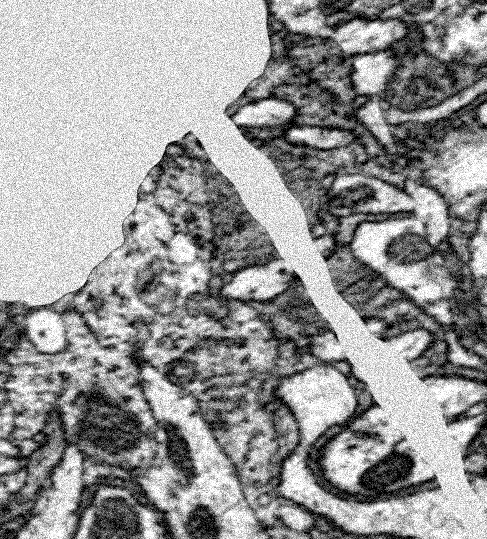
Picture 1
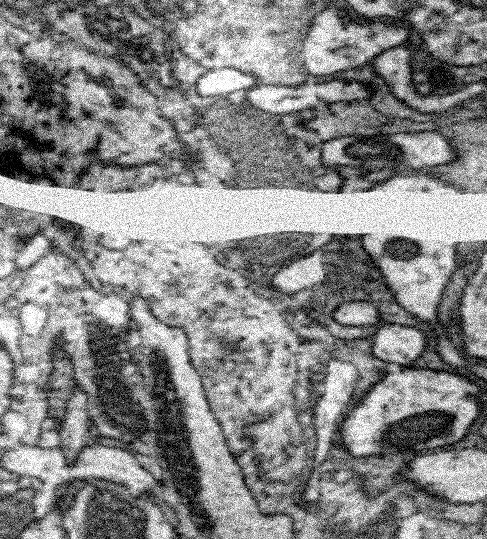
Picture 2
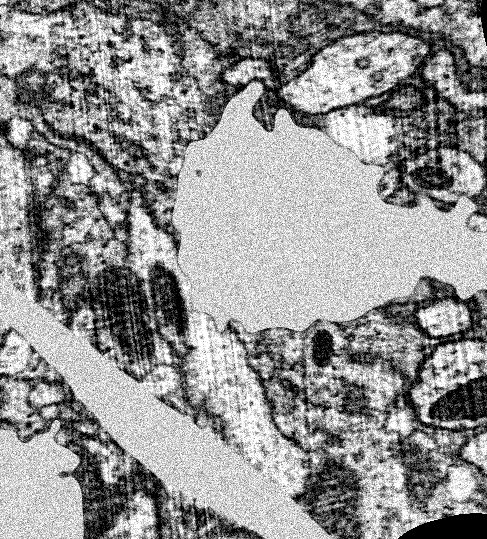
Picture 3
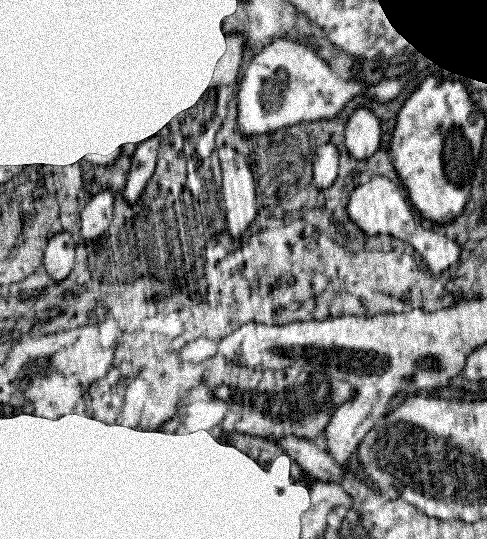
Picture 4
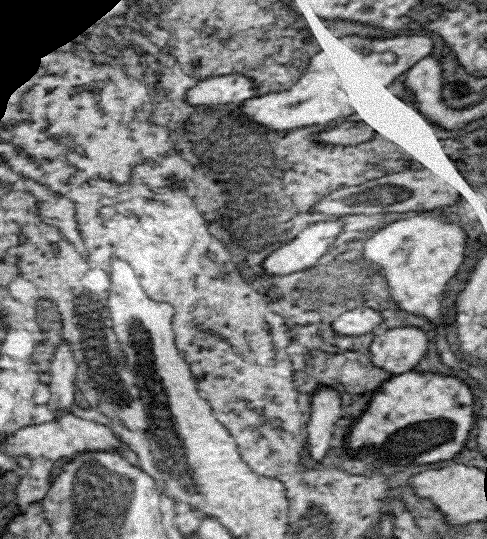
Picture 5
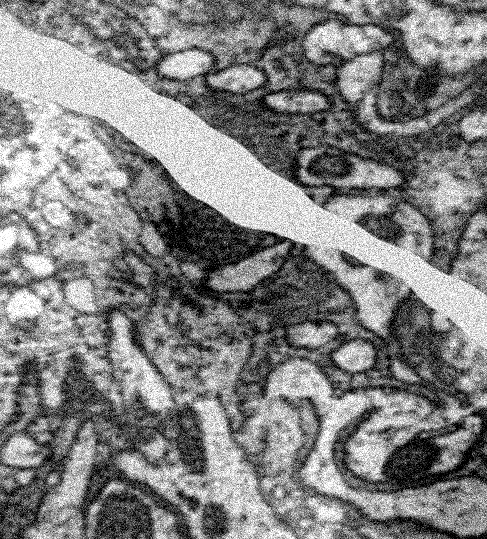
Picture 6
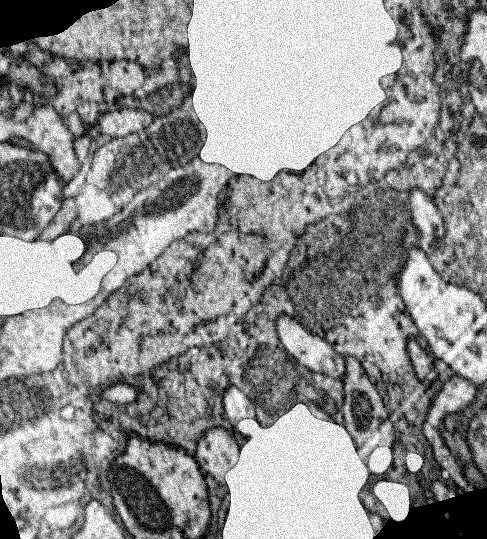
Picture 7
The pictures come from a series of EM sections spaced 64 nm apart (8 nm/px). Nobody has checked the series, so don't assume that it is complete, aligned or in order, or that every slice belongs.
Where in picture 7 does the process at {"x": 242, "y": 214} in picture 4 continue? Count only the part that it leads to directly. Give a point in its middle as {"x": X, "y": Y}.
{"x": 318, "y": 356}

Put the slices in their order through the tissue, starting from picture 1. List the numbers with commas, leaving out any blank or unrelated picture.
1, 6, 4, 2, 5, 7, 3

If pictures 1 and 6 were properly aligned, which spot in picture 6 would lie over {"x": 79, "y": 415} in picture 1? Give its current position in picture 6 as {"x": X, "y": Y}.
{"x": 53, "y": 407}

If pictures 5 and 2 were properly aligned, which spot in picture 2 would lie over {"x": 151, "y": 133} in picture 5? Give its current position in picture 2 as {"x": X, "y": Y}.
{"x": 168, "y": 118}

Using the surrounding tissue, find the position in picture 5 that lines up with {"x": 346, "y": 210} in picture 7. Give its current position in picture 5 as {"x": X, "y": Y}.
{"x": 198, "y": 167}

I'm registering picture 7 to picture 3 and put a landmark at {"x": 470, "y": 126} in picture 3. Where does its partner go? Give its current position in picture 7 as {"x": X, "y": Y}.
{"x": 417, "y": 444}

